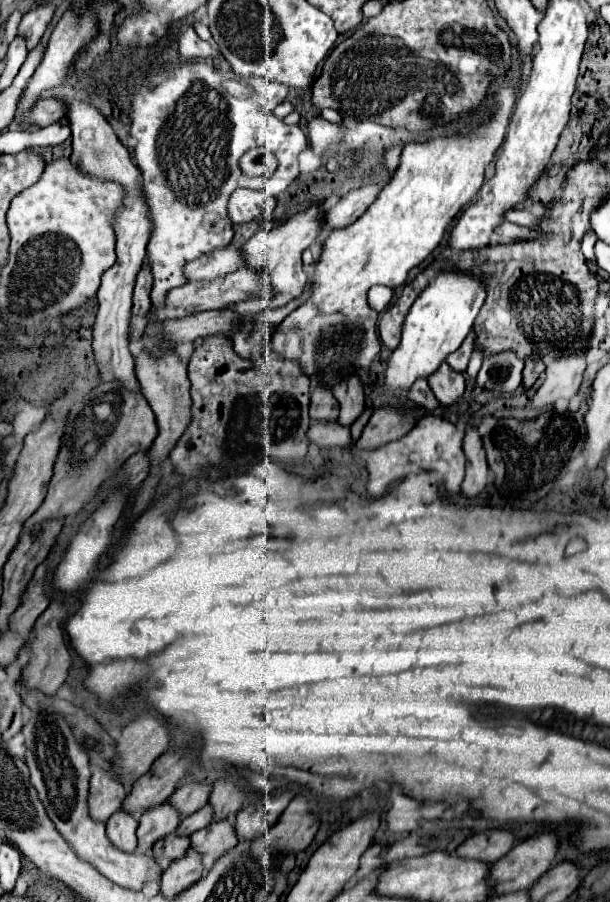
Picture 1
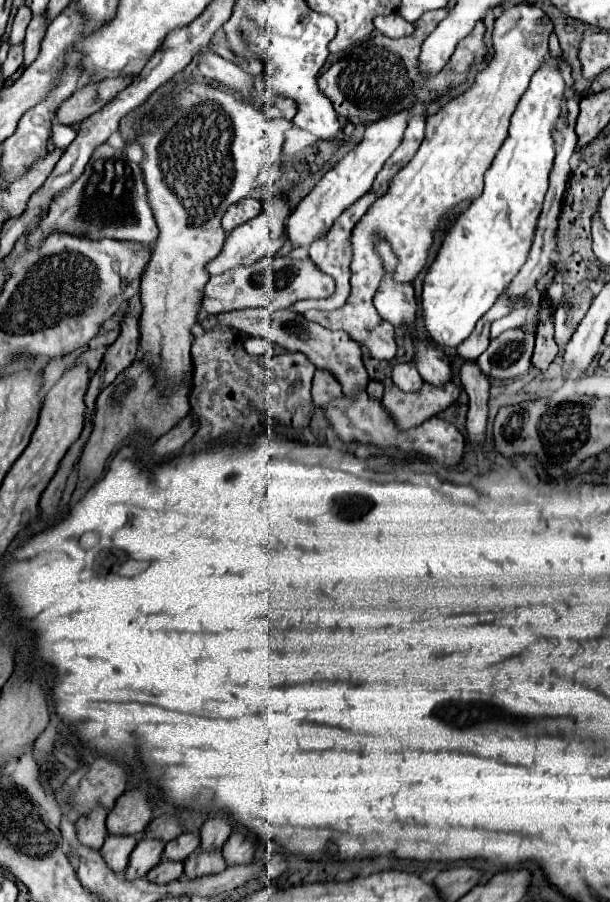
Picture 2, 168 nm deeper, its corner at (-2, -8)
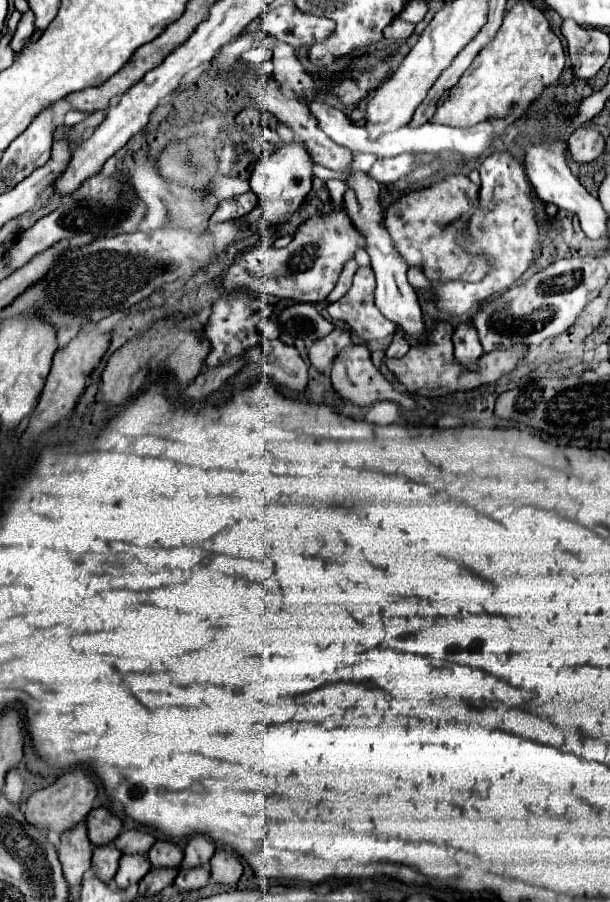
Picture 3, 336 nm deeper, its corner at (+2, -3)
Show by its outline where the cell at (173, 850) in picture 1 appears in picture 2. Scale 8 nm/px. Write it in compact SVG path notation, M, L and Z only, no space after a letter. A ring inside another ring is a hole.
M163 858L149 874L147 880L155 882L155 884L167 884L173 880L179 880L183 876L183 864L181 862L171 862L167 858Z

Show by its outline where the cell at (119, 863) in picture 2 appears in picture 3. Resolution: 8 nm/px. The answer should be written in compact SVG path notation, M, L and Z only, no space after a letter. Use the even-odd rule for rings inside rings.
M103 845L103 847L93 847L93 865L91 869L95 871L95 875L99 879L103 879L105 883L109 883L119 867L119 859L121 859L121 851L115 845Z

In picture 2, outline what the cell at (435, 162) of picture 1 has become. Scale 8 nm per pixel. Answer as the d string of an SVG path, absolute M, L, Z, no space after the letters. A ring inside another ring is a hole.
M530 3L512 6L495 20L493 52L491 52L493 56L491 56L491 62L487 62L487 68L475 76L475 82L471 84L471 88L467 92L463 92L455 100L447 102L437 114L427 116L427 130L425 130L425 138L423 138L419 150L395 174L387 194L377 198L371 204L371 208L367 210L367 214L355 226L355 230L353 230L353 260L351 260L351 296L349 296L347 304L335 312L305 312L307 320L319 322L331 330L345 330L355 342L363 344L373 358L391 360L397 354L395 328L391 324L369 324L369 312L373 312L373 294L377 292L381 276L383 276L381 260L375 256L375 250L373 250L375 238L381 236L381 238L387 238L391 242L395 254L399 256L397 270L405 270L405 280L411 282L427 262L427 250L433 242L433 232L437 230L441 216L449 208L453 208L455 204L459 204L463 200L473 200L483 192L483 174L491 166L495 154L499 152L501 144L507 138L509 118L515 112L519 98L527 90L531 76L545 62L545 56L549 52L547 42L549 42L551 32L553 32L553 24L547 18L547 14L541 8Z

